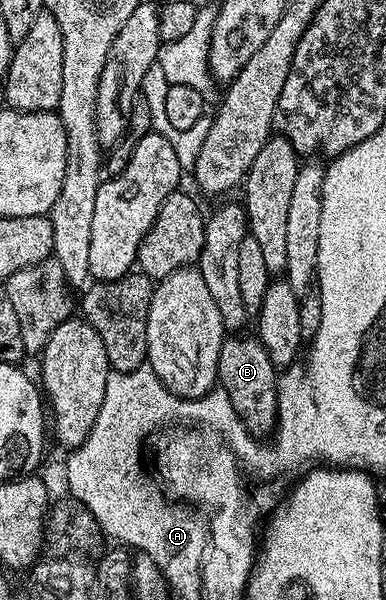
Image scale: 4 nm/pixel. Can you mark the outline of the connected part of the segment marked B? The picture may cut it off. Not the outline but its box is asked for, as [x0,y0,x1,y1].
[216,333,278,437]

